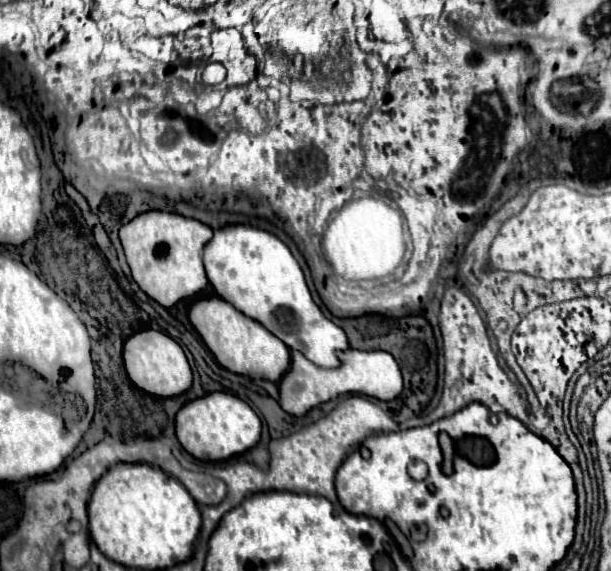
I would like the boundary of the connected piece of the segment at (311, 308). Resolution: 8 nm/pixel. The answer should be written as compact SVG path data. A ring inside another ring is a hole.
M251 225L215 229L203 247L203 265L215 293L247 317L259 321L289 349L301 351L319 367L337 367L339 351L347 351L343 329L331 323L311 299L303 271L289 247L273 233Z

